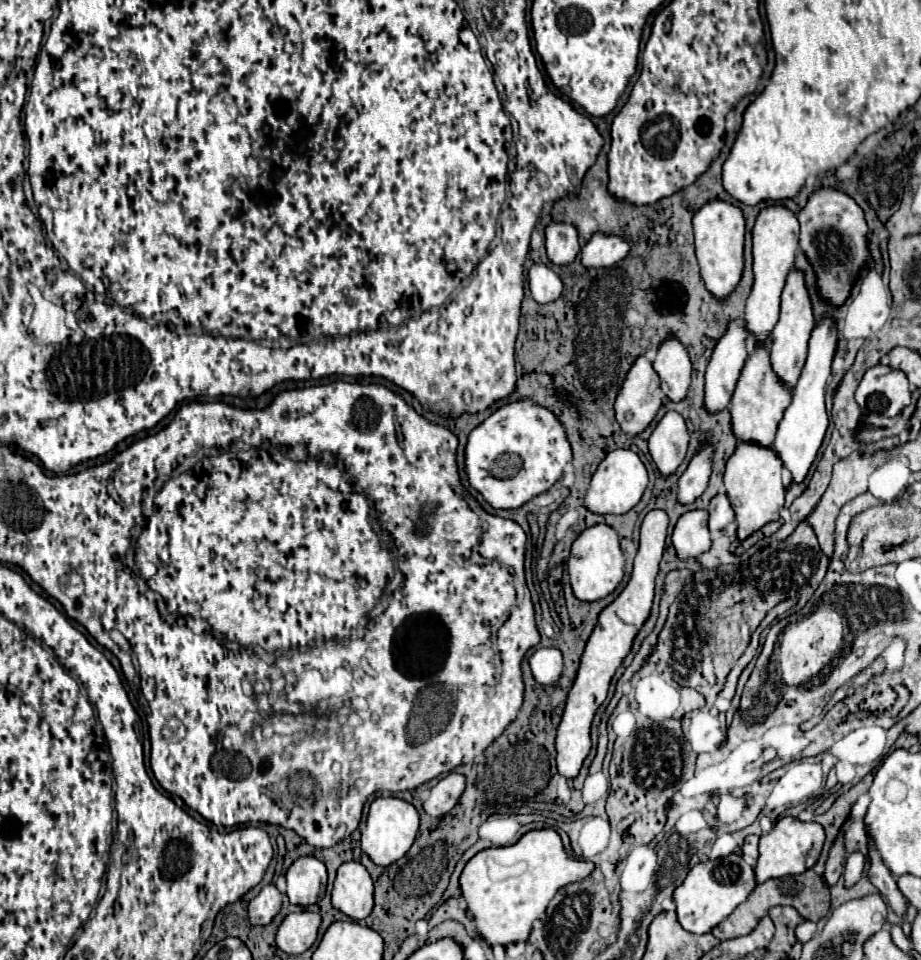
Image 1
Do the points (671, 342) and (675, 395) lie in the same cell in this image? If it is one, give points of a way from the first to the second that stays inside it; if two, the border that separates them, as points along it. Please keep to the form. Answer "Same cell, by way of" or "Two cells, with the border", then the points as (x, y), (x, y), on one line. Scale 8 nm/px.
Same cell, by way of (674, 369)

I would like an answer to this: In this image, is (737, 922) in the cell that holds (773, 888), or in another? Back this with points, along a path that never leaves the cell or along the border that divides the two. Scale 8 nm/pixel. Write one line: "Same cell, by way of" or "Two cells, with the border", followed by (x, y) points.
Same cell, by way of (754, 904)

